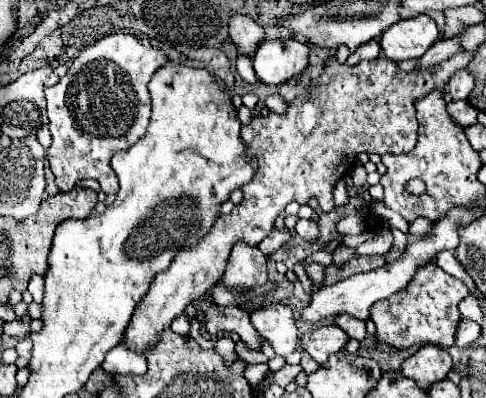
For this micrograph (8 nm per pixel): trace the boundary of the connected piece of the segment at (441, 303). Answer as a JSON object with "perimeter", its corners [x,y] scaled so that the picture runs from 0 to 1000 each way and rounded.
{"perimeter":[[[901,666],[864,671],[831,731],[807,741],[802,751],[770,761],[761,776],[761,802],[774,817],[774,852],[815,877],[877,862],[922,877],[938,857],[938,827],[947,812],[942,761],[959,741],[963,721],[947,701],[914,686]]]}

